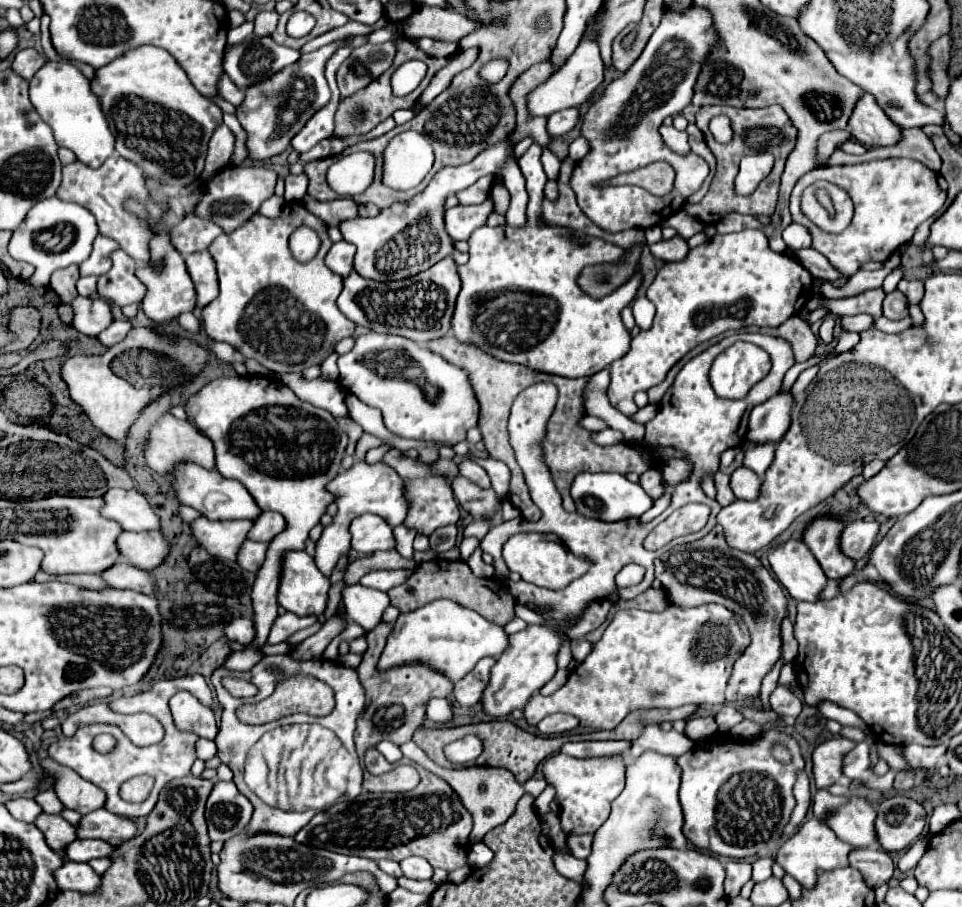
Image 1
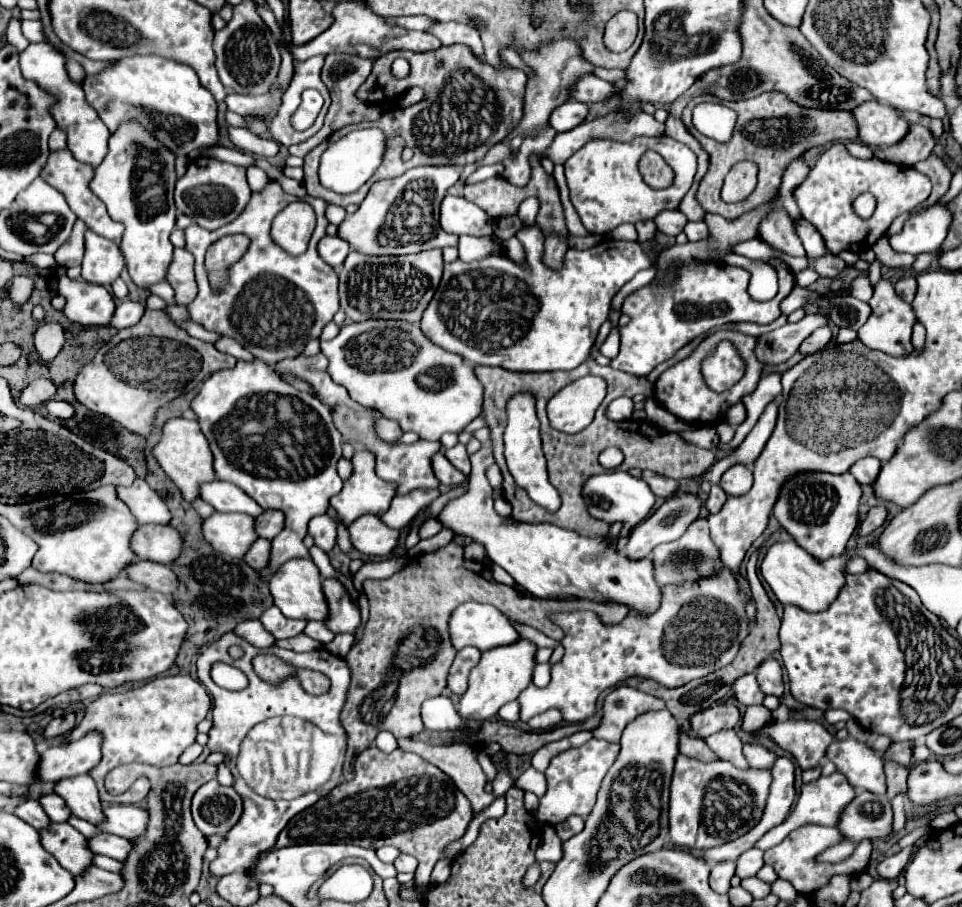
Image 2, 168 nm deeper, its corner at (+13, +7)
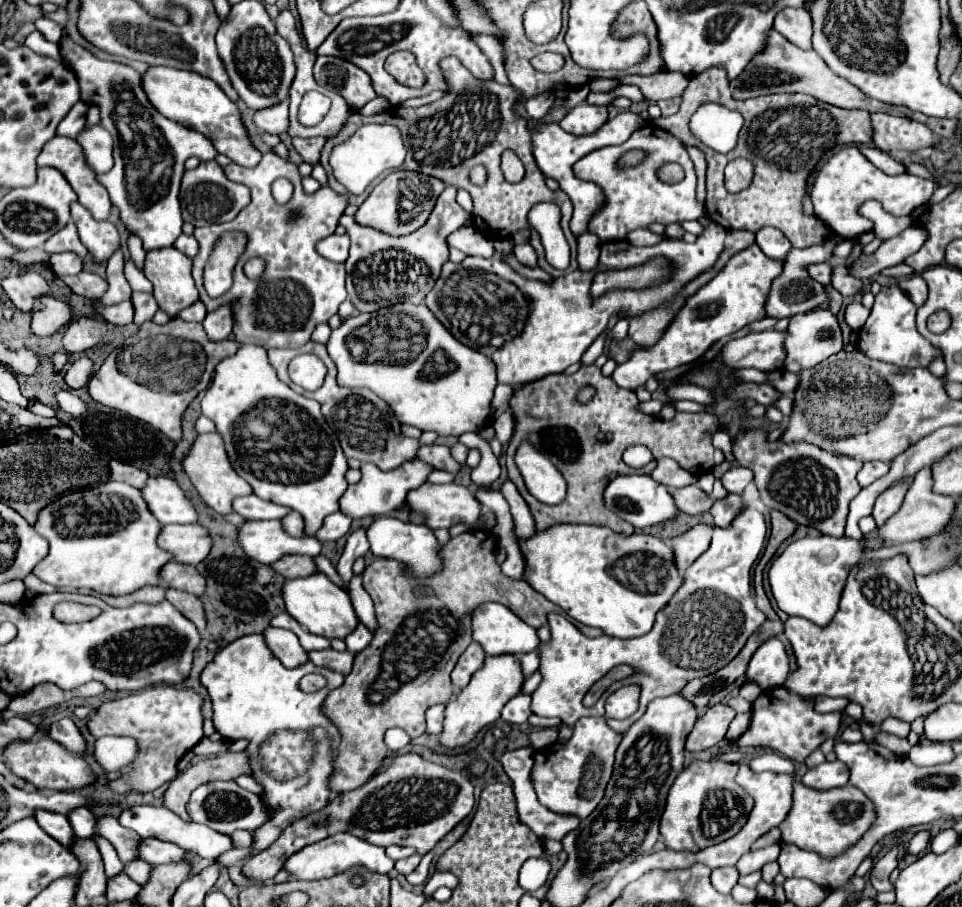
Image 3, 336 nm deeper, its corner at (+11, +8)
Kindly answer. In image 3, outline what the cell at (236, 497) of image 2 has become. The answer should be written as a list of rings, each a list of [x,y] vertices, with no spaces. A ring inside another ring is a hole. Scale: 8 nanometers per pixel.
[[[245,495],[245,497],[233,499],[231,507],[235,513],[239,513],[245,519],[281,519],[289,513],[289,507],[267,503],[257,495]]]

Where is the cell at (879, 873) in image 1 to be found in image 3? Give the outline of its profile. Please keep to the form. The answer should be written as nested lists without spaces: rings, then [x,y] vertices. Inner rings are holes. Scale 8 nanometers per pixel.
[[[919,831],[919,833],[911,839],[911,843],[909,843],[909,847],[907,847],[907,853],[909,853],[909,855],[919,855],[919,853],[925,851],[927,843],[929,843],[929,831]]]

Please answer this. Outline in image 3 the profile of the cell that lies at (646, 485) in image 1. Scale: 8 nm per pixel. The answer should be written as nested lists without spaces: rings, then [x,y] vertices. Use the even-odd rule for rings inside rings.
[[[687,485],[681,489],[671,489],[671,495],[675,499],[675,505],[689,515],[699,515],[711,509],[713,501],[705,491],[701,491],[697,485]]]

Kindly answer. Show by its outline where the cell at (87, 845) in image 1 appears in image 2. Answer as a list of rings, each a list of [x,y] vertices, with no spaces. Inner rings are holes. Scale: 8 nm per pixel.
[[[97,834],[95,838],[89,840],[89,848],[95,852],[95,854],[105,854],[109,858],[115,858],[115,860],[121,860],[125,862],[129,858],[129,854],[133,852],[135,844],[131,840],[125,840],[121,836],[115,836],[115,834]]]

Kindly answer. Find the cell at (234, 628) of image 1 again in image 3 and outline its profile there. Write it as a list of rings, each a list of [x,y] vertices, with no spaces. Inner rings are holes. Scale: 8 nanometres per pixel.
[[[267,627],[267,631],[263,631],[263,637],[267,637],[267,647],[271,647],[273,655],[285,667],[297,667],[307,661],[307,651],[299,645],[299,639],[291,631]]]

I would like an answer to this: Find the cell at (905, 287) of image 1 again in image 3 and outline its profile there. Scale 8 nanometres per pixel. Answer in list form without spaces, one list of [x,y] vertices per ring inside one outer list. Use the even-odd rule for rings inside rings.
[[[919,273],[911,275],[909,279],[903,279],[899,283],[899,289],[917,305],[921,307],[927,301],[927,283],[923,281],[923,277]]]

